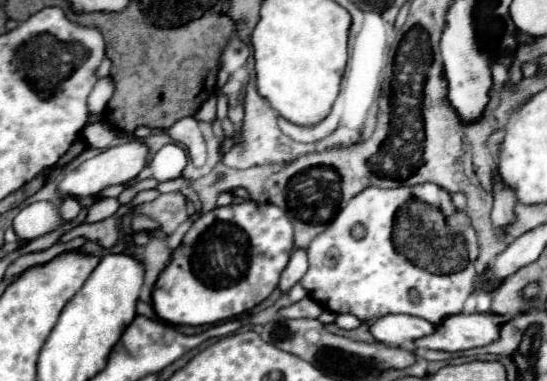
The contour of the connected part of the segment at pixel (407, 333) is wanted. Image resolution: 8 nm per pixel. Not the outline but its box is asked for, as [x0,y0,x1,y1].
[369,315,437,347]

